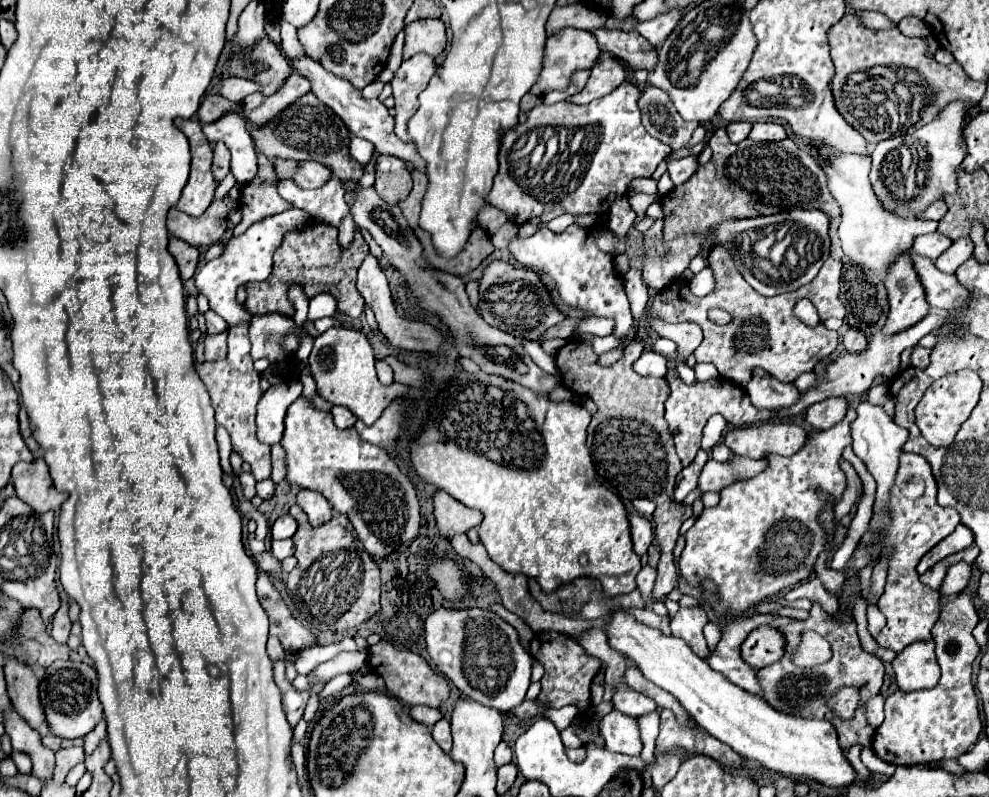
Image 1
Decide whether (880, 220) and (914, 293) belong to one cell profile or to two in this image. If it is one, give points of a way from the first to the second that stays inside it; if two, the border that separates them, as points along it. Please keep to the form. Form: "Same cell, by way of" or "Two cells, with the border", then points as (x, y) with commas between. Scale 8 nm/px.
Two cells, with the border (882, 279), (885, 278), (890, 265), (902, 253), (910, 252)

